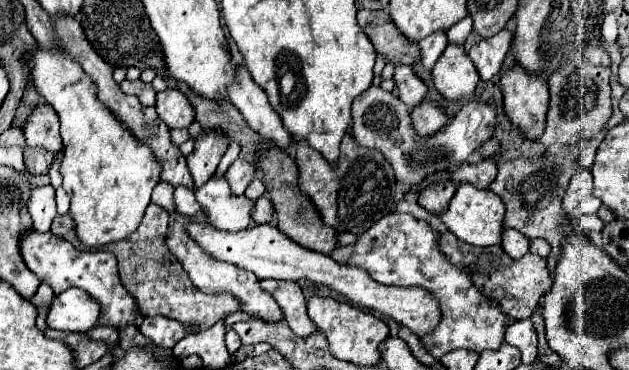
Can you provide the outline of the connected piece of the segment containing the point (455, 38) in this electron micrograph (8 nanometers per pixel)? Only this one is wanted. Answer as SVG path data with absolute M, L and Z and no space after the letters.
M466 16L464 20L460 20L458 26L454 26L452 30L446 32L446 36L448 36L448 44L462 46L462 44L466 42L466 38L470 36L470 32L472 32L472 18Z

